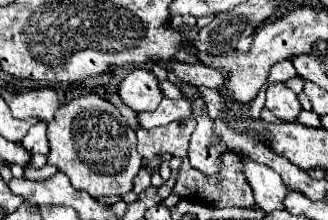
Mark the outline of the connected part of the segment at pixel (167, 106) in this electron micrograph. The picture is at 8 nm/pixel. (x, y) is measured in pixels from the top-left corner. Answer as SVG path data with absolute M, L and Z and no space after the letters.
M163 98L155 112L137 112L137 122L141 128L155 128L189 116L191 116L191 104L185 98L179 100Z

